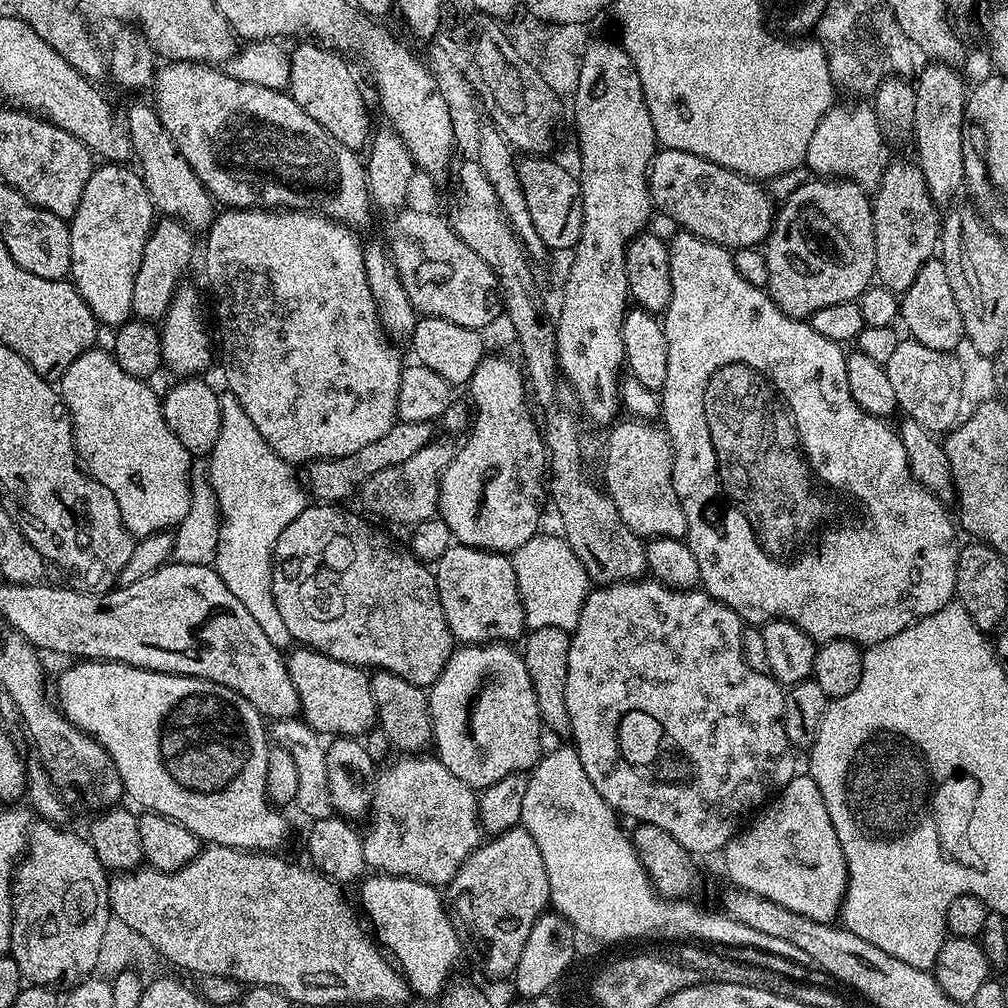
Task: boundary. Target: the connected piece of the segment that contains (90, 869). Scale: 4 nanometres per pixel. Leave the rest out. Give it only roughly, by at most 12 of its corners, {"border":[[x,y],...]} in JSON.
{"border":[[31,825],[12,946],[32,986],[95,973],[109,873],[83,835]]}

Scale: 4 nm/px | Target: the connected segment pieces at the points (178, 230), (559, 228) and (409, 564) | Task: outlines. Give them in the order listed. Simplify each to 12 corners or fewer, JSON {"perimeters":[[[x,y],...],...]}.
{"perimeters":[[[154,225],[134,280],[135,319],[166,315],[194,256],[193,233]],[[547,155],[518,169],[531,221],[545,246],[575,249],[580,181]],[[332,502],[272,593],[297,645],[427,689],[454,651],[435,571]]]}

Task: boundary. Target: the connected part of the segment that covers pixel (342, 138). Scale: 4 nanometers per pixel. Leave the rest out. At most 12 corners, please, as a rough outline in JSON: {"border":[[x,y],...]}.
{"border":[[290,52],[288,95],[343,148],[370,140],[349,61]]}

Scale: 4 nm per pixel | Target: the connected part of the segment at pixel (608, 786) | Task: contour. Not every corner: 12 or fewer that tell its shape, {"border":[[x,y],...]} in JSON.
{"border":[[593,587],[566,710],[617,813],[719,853],[798,772],[740,615]]}

